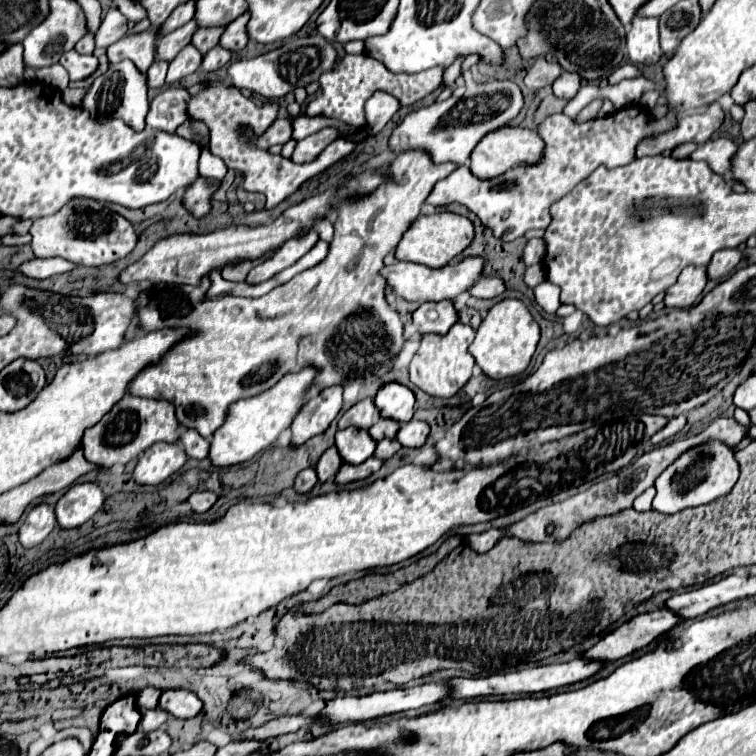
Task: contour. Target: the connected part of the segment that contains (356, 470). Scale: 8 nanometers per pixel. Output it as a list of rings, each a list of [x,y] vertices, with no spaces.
[[[368,458],[368,462],[362,462],[360,466],[352,466],[352,464],[342,464],[338,474],[336,474],[336,482],[338,484],[348,484],[348,482],[354,482],[354,480],[364,480],[368,478],[372,472],[376,472],[378,468],[382,466],[382,460],[380,458]]]

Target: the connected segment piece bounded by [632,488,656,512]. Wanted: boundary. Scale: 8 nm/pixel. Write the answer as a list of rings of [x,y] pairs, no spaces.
[[[648,488],[644,494],[640,494],[640,496],[634,500],[632,508],[634,508],[634,510],[638,510],[638,512],[650,510],[650,504],[652,504],[652,498],[654,498],[654,494],[656,494],[656,490],[654,490],[654,488]]]

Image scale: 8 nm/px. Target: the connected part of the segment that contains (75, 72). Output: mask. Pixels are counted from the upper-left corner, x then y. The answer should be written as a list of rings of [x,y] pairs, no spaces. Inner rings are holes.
[[[70,50],[70,52],[62,54],[60,64],[68,70],[70,80],[82,80],[96,70],[98,58],[96,56],[82,56],[76,50]]]

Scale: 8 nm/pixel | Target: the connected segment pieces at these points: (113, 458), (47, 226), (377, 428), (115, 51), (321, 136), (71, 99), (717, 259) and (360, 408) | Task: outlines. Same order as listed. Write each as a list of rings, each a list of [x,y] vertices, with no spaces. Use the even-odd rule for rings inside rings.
[[[124,394],[122,400],[118,400],[114,408],[108,414],[104,414],[100,422],[84,430],[82,436],[84,458],[102,468],[126,466],[130,460],[134,460],[140,452],[150,448],[154,442],[176,442],[178,440],[176,426],[178,422],[174,416],[174,406],[170,402]]]
[[[72,198],[58,212],[36,218],[32,228],[32,250],[36,258],[64,258],[76,266],[102,266],[128,256],[136,246],[134,226],[120,214],[110,212],[90,198]]]
[[[380,418],[368,432],[370,432],[370,436],[378,442],[378,440],[382,440],[382,438],[394,438],[398,428],[400,428],[400,426],[398,426],[396,420],[392,420],[392,418]]]
[[[148,30],[142,34],[134,34],[134,36],[124,36],[118,42],[114,42],[108,48],[108,60],[110,64],[122,62],[122,60],[132,60],[136,64],[136,68],[140,72],[146,72],[150,68],[150,64],[154,62],[154,54],[156,54],[156,30]]]
[[[324,128],[324,130],[320,130],[320,132],[316,132],[316,134],[312,134],[312,136],[308,136],[308,138],[304,138],[304,140],[300,140],[298,144],[296,144],[296,150],[294,150],[294,154],[292,154],[292,160],[294,162],[312,162],[318,154],[320,154],[320,150],[324,150],[324,146],[328,146],[328,142],[332,142],[332,140],[336,140],[338,138],[338,130],[334,130],[334,128]]]
[[[66,88],[66,90],[62,92],[62,98],[64,98],[64,102],[66,102],[66,104],[70,104],[70,106],[78,106],[84,94],[86,94],[86,90],[84,90],[84,88],[74,88],[74,90]]]
[[[738,248],[718,250],[708,264],[708,278],[712,278],[712,280],[728,278],[740,260],[742,260],[742,252]]]
[[[364,398],[358,404],[354,404],[350,410],[346,410],[338,422],[338,428],[348,428],[348,426],[356,426],[356,428],[364,428],[368,430],[374,424],[376,418],[376,404],[372,398]]]

